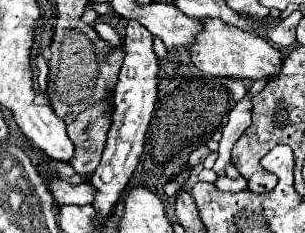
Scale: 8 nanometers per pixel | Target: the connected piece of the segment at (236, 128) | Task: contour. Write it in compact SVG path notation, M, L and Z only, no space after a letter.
M247 92L228 114L228 124L222 130L222 140L220 140L220 148L218 148L220 156L214 164L216 172L220 172L226 166L226 162L230 160L230 148L236 144L236 140L251 125L251 109L252 104Z

